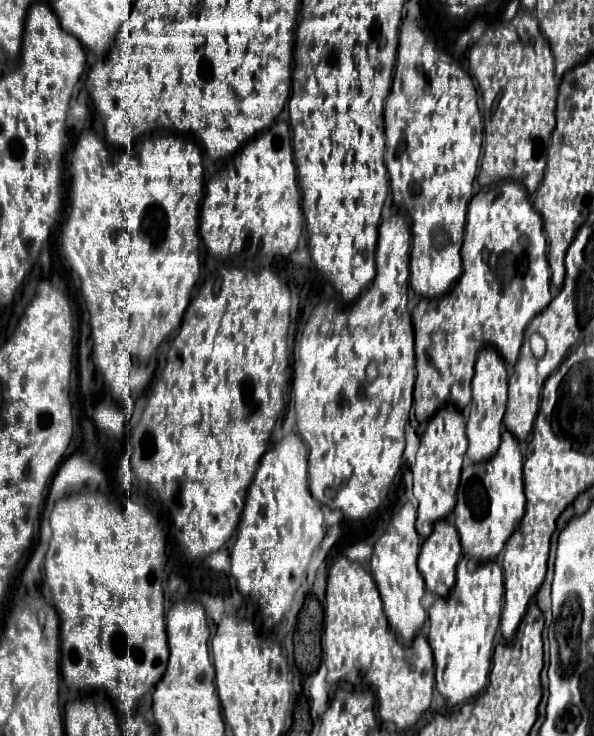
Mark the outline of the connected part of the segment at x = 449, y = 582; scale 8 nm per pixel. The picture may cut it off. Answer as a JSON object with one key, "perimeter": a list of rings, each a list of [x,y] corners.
{"perimeter":[[[448,519],[434,525],[432,535],[424,541],[418,555],[418,569],[428,591],[446,597],[456,581],[456,565],[462,557],[456,527]]]}

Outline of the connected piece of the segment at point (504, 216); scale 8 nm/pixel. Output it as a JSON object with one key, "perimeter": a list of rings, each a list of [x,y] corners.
{"perimeter":[[[516,181],[478,191],[468,205],[460,279],[438,297],[420,297],[412,311],[418,359],[416,419],[428,421],[444,405],[464,409],[470,403],[474,363],[482,347],[496,349],[506,363],[514,365],[524,329],[550,301],[542,217],[534,211],[528,193]]]}

